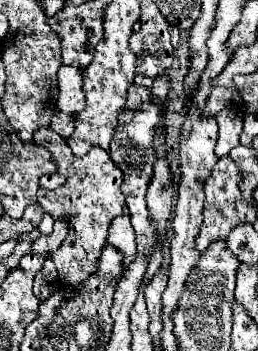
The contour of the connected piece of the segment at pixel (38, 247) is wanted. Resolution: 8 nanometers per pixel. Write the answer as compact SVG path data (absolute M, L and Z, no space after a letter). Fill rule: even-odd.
M66 219L56 221L54 223L54 231L50 235L40 235L32 243L32 251L36 251L36 253L54 253L60 247L60 243L66 239L66 233L68 233Z

